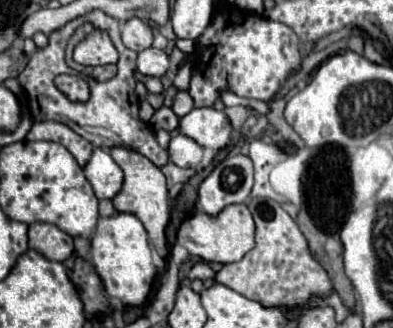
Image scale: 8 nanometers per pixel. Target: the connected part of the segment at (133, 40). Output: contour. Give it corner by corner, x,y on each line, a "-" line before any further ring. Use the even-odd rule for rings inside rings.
130,18
122,24
122,42
134,52
142,52
152,46
152,28
140,18

